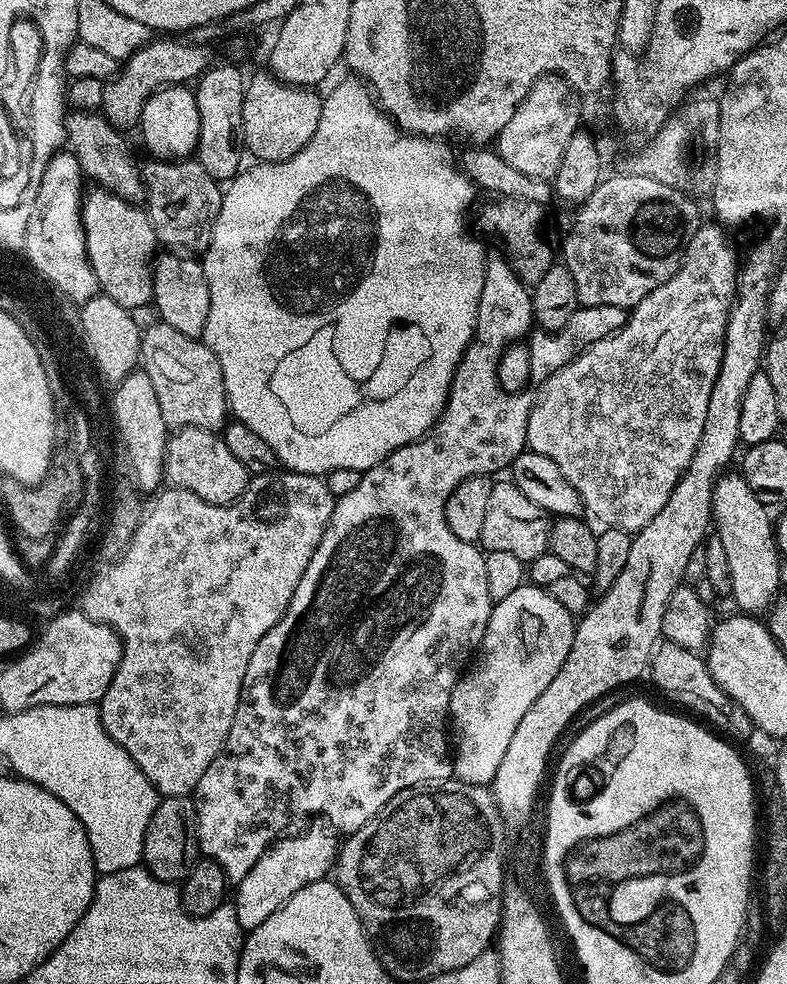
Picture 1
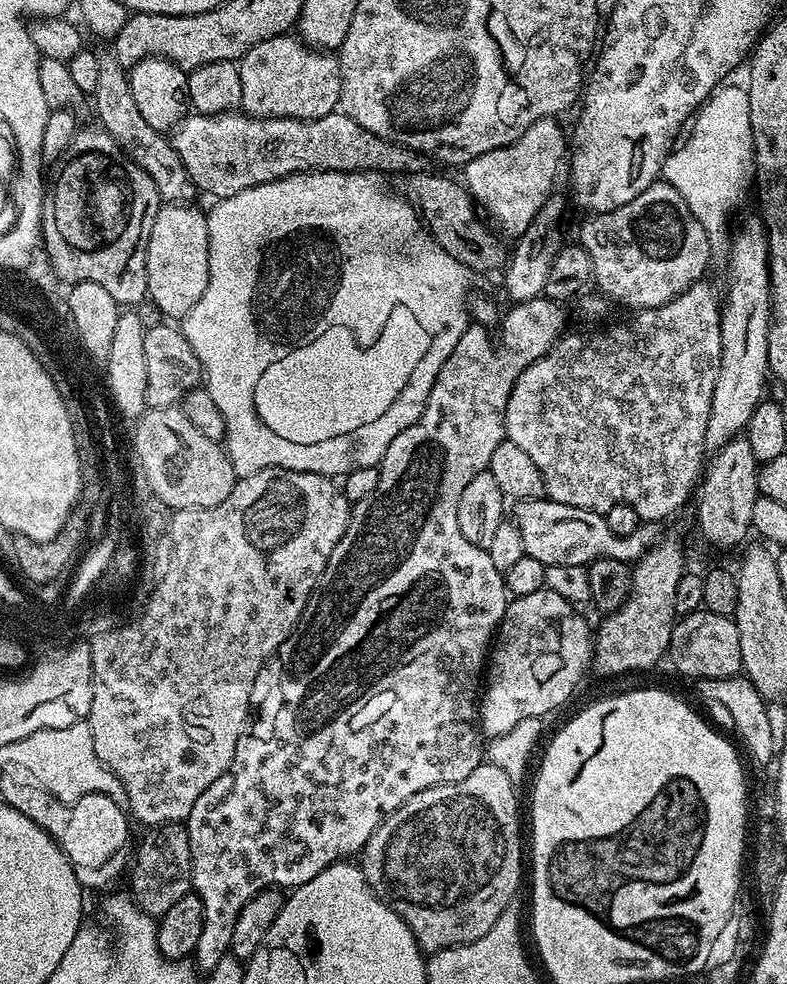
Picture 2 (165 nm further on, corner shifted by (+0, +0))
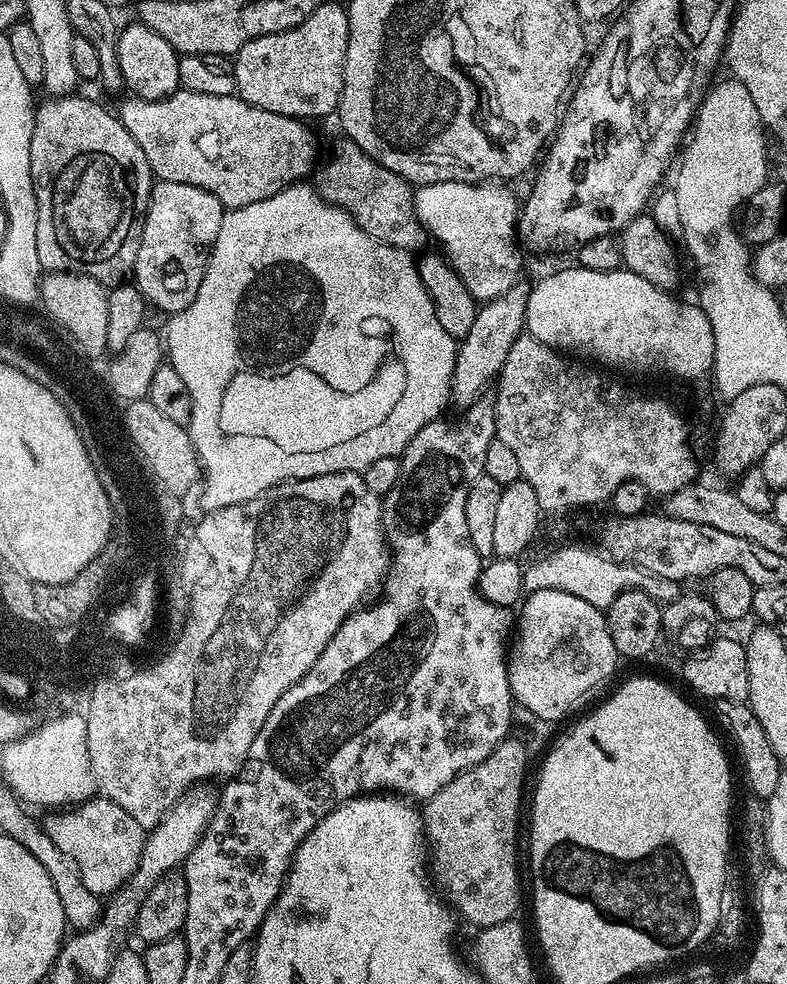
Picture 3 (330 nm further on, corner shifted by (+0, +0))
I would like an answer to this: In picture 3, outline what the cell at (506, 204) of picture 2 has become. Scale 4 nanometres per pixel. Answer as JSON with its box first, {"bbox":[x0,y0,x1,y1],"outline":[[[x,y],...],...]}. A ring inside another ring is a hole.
{"bbox":[412,182,521,302],"outline":[[[438,182],[419,185],[412,197],[416,220],[444,247],[443,255],[478,302],[506,294],[521,279],[518,196],[508,188],[500,182]]]}

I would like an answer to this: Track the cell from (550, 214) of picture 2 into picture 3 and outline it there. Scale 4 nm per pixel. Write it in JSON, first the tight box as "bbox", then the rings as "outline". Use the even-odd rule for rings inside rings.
{"bbox":[450,282,529,410],"outline":[[[518,282],[493,300],[481,303],[476,310],[476,317],[470,326],[470,334],[459,341],[452,375],[452,394],[450,397],[453,405],[457,404],[460,410],[468,408],[474,401],[481,399],[484,392],[493,385],[499,377],[502,366],[506,362],[506,354],[510,354],[510,346],[520,336],[525,335],[526,329],[526,302],[528,301],[529,285]]]}

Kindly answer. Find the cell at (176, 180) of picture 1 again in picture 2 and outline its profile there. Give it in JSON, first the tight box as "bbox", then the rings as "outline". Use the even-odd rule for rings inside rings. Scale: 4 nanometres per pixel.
{"bbox":[90,54,198,202],"outline":[[[111,54],[100,56],[100,61],[98,62],[98,86],[94,86],[90,96],[91,99],[96,99],[96,116],[100,119],[97,120],[99,127],[108,132],[110,138],[116,140],[116,144],[124,151],[124,155],[129,160],[133,160],[142,170],[146,170],[146,174],[150,174],[161,201],[188,202],[193,199],[192,195],[197,195],[198,189],[192,183],[190,174],[186,174],[186,166],[182,166],[182,158],[178,158],[171,139],[165,133],[154,130],[154,126],[147,124],[146,118],[142,118],[142,114],[138,114],[138,106],[134,103],[134,94],[130,90],[128,72],[118,63],[115,56]]]}

